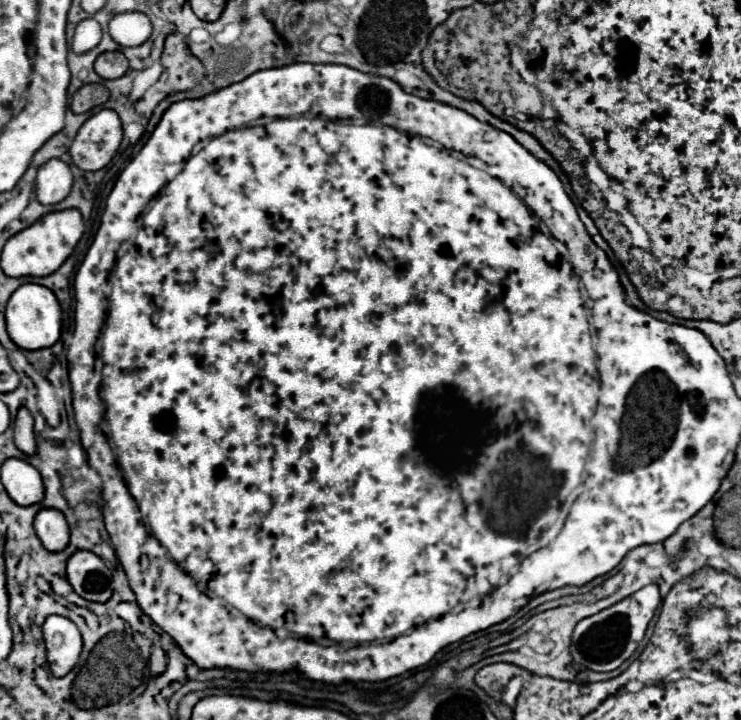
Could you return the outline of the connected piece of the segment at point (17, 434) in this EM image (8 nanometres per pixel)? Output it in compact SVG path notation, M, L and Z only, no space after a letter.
M20 408L14 420L14 442L24 454L36 452L36 436L34 436L34 418L28 408Z

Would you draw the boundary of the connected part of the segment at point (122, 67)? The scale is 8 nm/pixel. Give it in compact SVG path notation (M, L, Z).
M120 50L104 52L96 58L94 70L102 78L120 78L128 72L128 58Z

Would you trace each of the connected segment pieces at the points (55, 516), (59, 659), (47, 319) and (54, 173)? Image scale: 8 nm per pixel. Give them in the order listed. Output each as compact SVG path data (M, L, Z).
M42 508L36 514L34 530L48 552L60 552L70 542L70 530L64 514L54 508Z
M48 616L44 626L44 644L48 654L48 666L54 676L66 676L80 658L82 636L76 624L64 616Z
M22 284L6 304L6 326L16 346L24 350L40 350L58 342L62 312L54 292L40 284Z
M52 158L38 168L36 196L42 204L58 204L70 194L72 172L66 162Z

